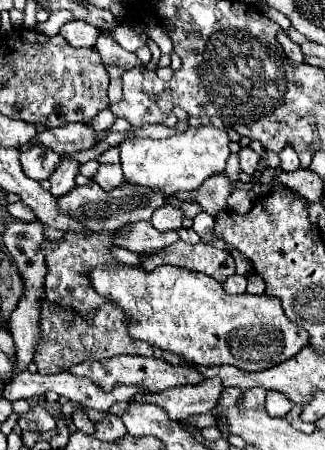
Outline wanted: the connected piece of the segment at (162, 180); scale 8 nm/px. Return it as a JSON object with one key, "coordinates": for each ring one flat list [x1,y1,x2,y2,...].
{"coordinates":[[213,124,199,128,189,126,185,132,165,140,151,138,125,140,119,148,125,178,135,184,151,186,153,190,159,190,165,196,171,196,177,190,197,190,207,178,221,174,225,170,227,158,231,156,227,132,215,128]]}

